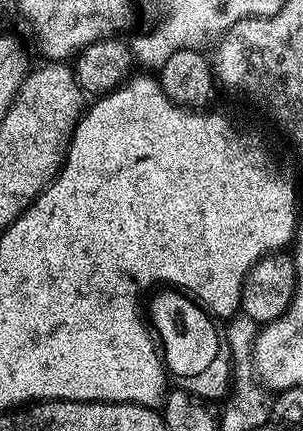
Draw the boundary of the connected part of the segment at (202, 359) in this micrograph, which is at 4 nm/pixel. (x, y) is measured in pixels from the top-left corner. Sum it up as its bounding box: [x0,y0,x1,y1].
[148,287,220,379]

